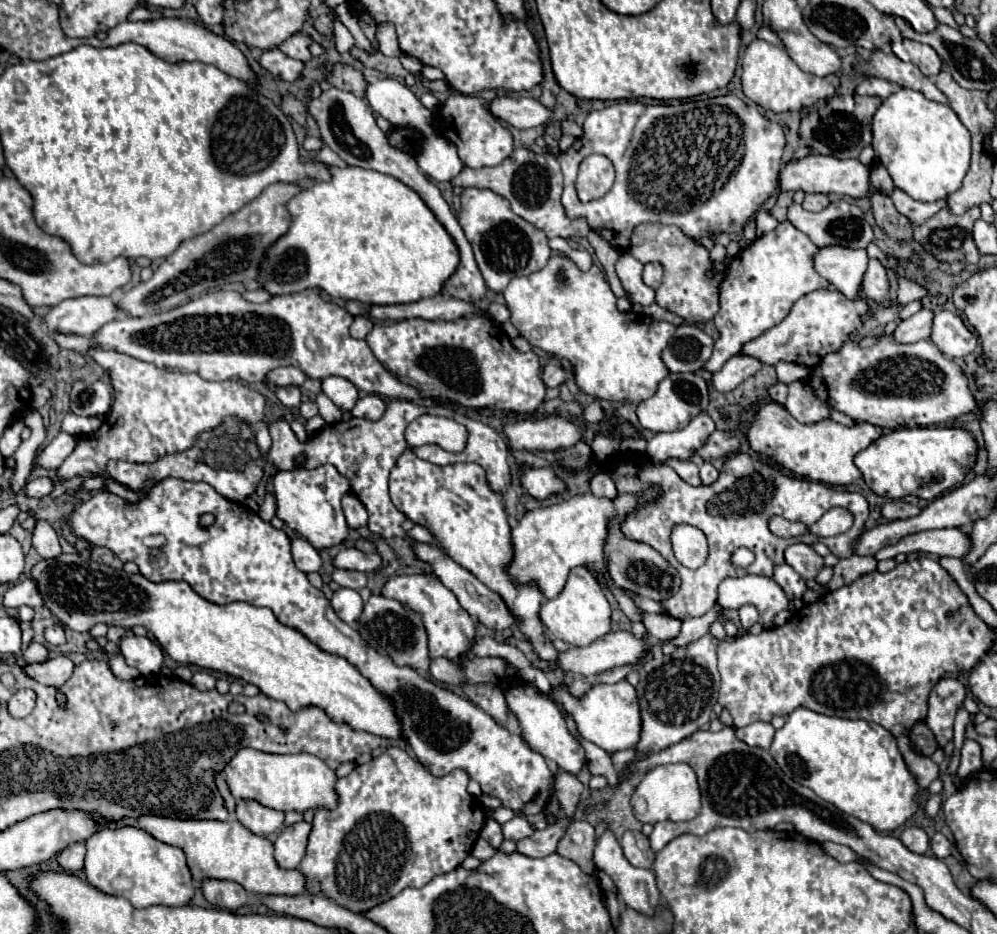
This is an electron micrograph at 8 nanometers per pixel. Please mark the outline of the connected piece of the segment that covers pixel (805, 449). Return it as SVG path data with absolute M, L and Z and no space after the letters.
M759 398L759 412L749 424L747 442L757 454L763 454L777 464L789 468L795 476L803 476L829 486L849 486L861 478L859 468L855 468L853 458L875 442L883 430L873 424L853 424L843 426L833 420L821 420L815 424L797 422L789 410L771 398Z

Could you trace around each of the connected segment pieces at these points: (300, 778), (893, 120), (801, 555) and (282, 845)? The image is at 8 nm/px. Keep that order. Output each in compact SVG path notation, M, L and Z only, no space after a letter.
M253 748L239 750L223 770L227 786L237 800L255 800L267 808L289 812L305 812L309 808L335 808L335 772L323 760L311 754L265 754Z
M901 88L899 92L891 94L877 108L873 116L873 144L871 146L879 162L887 168L895 186L921 202L937 202L937 200L947 198L949 194L961 188L963 176L969 170L971 138L969 138L969 130L961 124L959 116L951 110L951 106L927 100L921 92L915 92L909 88Z
M791 544L785 550L785 562L801 576L801 578L815 578L817 572L823 568L823 558L807 544Z
M297 822L279 832L275 840L275 860L281 868L299 868L301 858L305 856L307 836L311 832L311 822Z

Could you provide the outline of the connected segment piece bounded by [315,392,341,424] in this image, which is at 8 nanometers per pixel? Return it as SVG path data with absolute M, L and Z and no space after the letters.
M323 392L317 394L315 402L317 402L317 408L319 408L319 414L325 416L325 422L327 424L333 424L333 422L339 422L341 420L341 410Z

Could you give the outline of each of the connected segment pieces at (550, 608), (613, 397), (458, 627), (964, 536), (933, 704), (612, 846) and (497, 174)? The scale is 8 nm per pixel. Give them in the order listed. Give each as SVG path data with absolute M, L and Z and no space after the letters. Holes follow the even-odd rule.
M577 566L569 572L565 588L561 590L561 594L557 598L543 602L543 606L539 610L539 618L541 618L543 626L555 638L559 638L571 646L587 646L611 630L609 602L607 602L605 594L601 592L599 582L585 566Z
M553 254L545 268L529 276L517 276L509 282L503 292L505 304L511 310L511 322L531 346L545 352L553 352L559 358L567 358L573 364L577 386L597 400L609 402L633 402L639 404L651 398L657 392L659 382L669 374L665 362L661 362L661 350L665 350L669 338L675 332L675 326L669 322L659 322L635 312L619 312L615 306L615 296L605 280L603 272L597 266L591 266L587 272L581 272L577 264L565 254ZM565 270L567 280L559 282L557 272Z
M413 574L413 576L395 576L391 578L383 592L389 598L403 602L407 608L419 612L423 616L427 636L429 636L429 656L431 658L451 658L453 654L467 654L475 642L475 622L473 618L461 608L455 594L441 584L439 578L431 574Z
M961 528L953 530L925 530L919 534L905 536L899 540L895 546L885 546L881 548L875 558L877 561L895 558L897 554L907 554L907 552L927 552L935 556L955 556L963 558L971 550L971 534L963 532Z
M955 678L939 680L929 696L929 712L925 724L935 734L937 744L941 748L949 740L953 740L953 720L963 702L965 702L965 686Z
M605 832L599 838L593 860L599 870L611 876L627 906L633 906L633 910L641 910L641 914L653 914L653 910L661 906L661 896L655 886L653 872L631 866L611 832Z
M515 148L513 154L499 166L493 168L463 168L459 176L451 180L453 186L473 186L473 188L489 188L503 198L511 202L511 208L517 216L533 224L535 228L543 230L547 238L575 238L575 236L587 236L589 234L589 224L579 218L579 220L569 220L563 206L561 206L561 190L563 190L563 176L559 162L551 154L535 154L527 148Z

